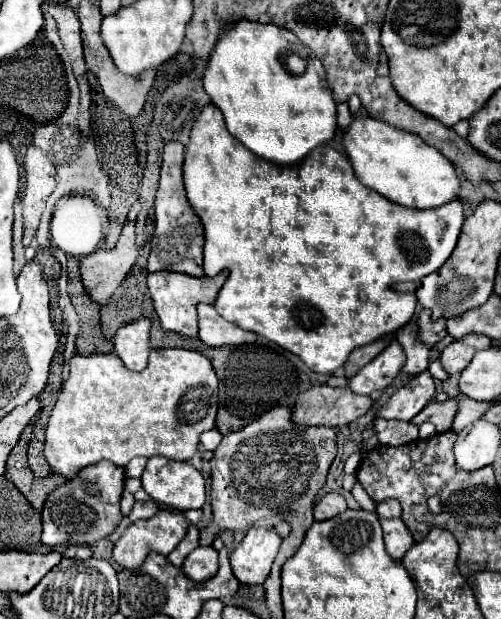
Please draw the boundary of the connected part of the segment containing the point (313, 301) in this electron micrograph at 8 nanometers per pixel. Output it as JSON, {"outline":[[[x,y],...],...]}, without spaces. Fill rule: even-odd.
{"outline":[[[207,104],[201,110],[199,118],[195,120],[195,124],[191,128],[191,138],[189,138],[189,144],[185,148],[183,184],[185,184],[187,200],[189,200],[191,208],[195,210],[195,214],[199,216],[199,220],[203,224],[203,230],[205,230],[205,246],[203,246],[205,274],[215,276],[223,268],[227,268],[231,272],[227,282],[219,290],[219,298],[215,302],[217,312],[225,320],[237,324],[239,328],[255,332],[255,334],[279,344],[281,348],[293,352],[313,372],[319,372],[319,374],[333,374],[337,368],[341,368],[345,364],[345,360],[347,360],[347,356],[353,348],[365,346],[365,344],[371,344],[373,340],[395,334],[401,326],[405,326],[411,320],[411,316],[415,312],[415,306],[417,306],[417,298],[413,294],[407,294],[407,292],[395,292],[391,288],[391,284],[421,280],[423,276],[439,270],[445,264],[445,260],[451,256],[451,252],[457,244],[463,220],[465,220],[461,200],[451,200],[449,204],[445,204],[441,208],[431,208],[431,210],[425,210],[425,212],[417,212],[415,208],[401,208],[399,204],[393,204],[391,200],[387,200],[379,192],[375,192],[371,188],[365,188],[355,178],[347,156],[343,152],[333,150],[327,144],[317,146],[313,152],[309,152],[309,156],[305,156],[303,162],[293,164],[293,166],[279,166],[279,164],[273,164],[269,160],[263,160],[263,158],[255,156],[253,152],[249,152],[239,140],[235,140],[229,134],[229,130],[225,128],[225,120],[223,120],[221,110],[217,110],[217,106],[213,106],[213,104]]]}

